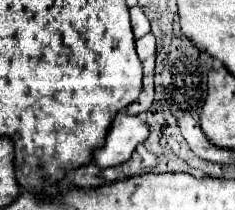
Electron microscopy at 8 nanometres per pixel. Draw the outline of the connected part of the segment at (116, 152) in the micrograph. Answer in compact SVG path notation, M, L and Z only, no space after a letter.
M119 112L115 122L107 134L105 146L95 150L93 162L99 168L119 166L131 158L135 148L143 144L149 136L149 126L139 116L129 116L127 112Z

